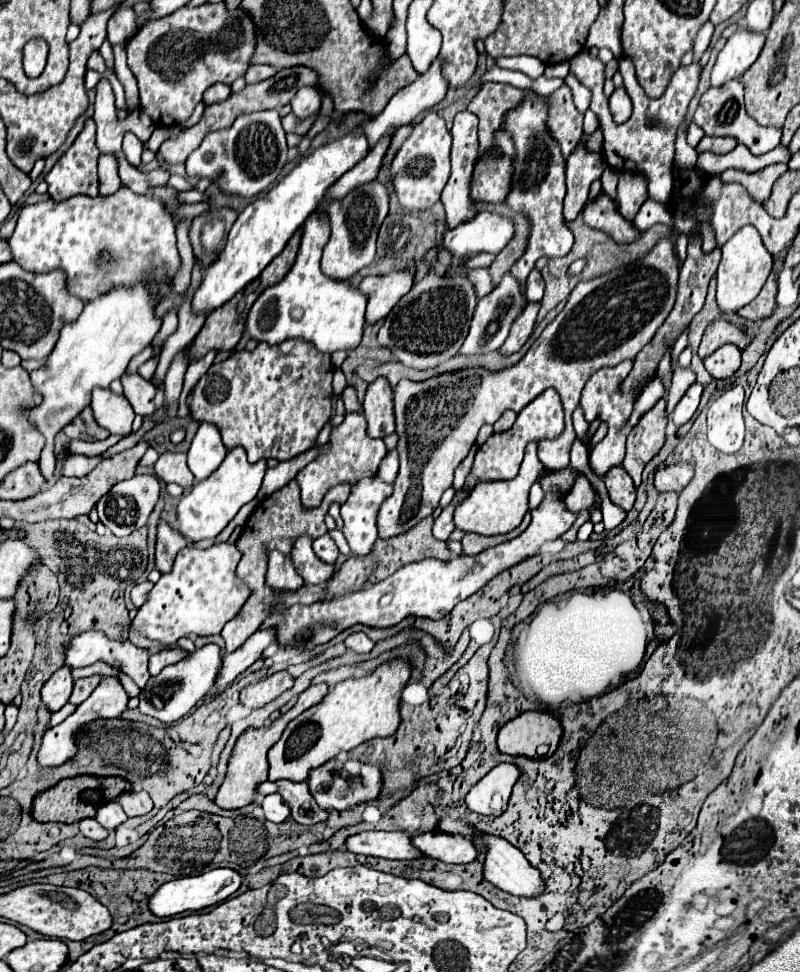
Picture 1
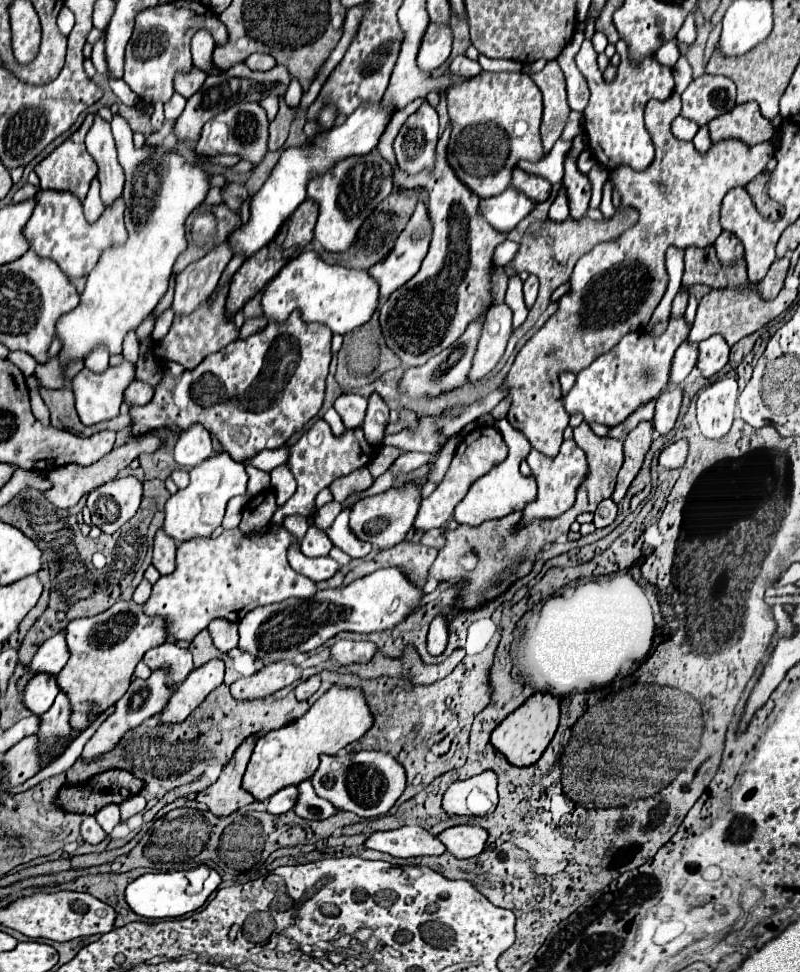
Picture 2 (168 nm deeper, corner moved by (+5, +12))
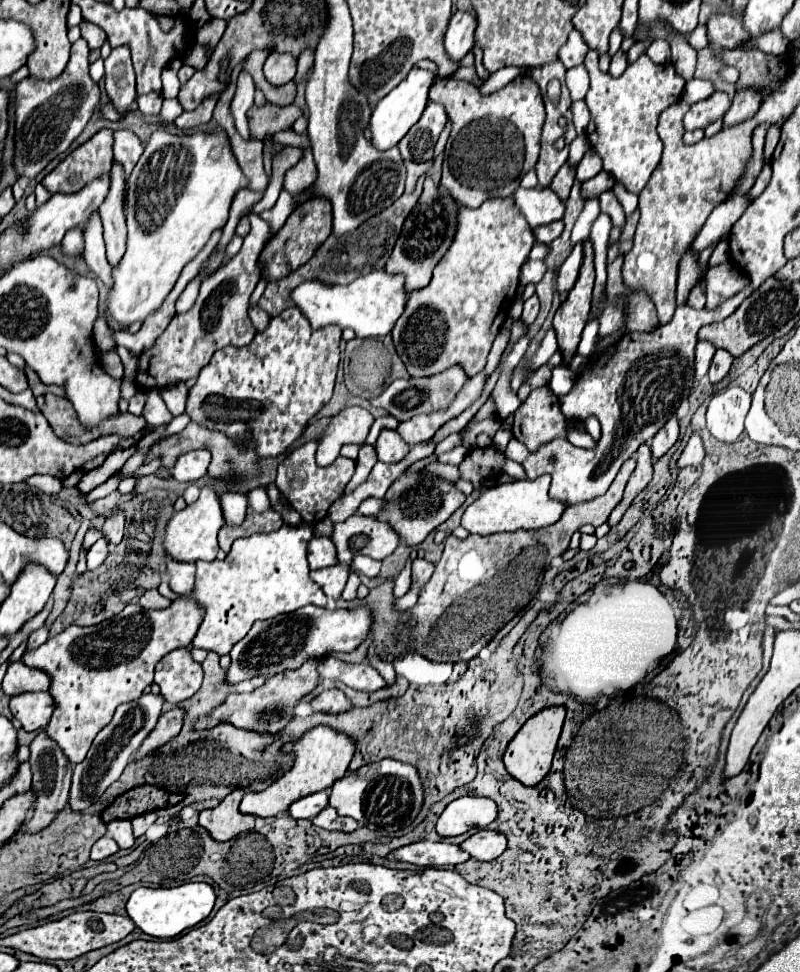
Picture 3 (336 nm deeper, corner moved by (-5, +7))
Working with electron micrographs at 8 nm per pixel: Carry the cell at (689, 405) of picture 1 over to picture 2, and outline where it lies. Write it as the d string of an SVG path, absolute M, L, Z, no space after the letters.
M678 386L668 388L666 392L662 392L662 396L656 402L656 410L654 410L654 430L662 436L668 434L674 428L674 422L678 418L678 410L682 404L682 390Z

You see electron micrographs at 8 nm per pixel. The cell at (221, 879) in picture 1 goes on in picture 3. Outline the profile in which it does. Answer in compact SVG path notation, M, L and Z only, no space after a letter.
M194 881L178 887L138 887L130 895L126 911L128 917L136 923L136 927L140 927L144 933L156 939L172 939L182 931L202 923L210 915L214 903L216 903L214 887L202 881Z

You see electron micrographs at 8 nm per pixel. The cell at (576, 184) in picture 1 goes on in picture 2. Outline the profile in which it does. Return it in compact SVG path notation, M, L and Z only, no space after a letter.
M560 190L560 194L556 196L554 204L550 206L548 220L552 220L552 222L564 222L566 218L568 218L568 198L566 198L566 192Z

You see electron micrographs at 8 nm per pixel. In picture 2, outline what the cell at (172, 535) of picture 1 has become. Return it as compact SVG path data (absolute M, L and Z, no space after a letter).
M158 530L154 538L152 564L162 576L168 576L176 570L176 542L170 540L170 536L166 536L162 530Z

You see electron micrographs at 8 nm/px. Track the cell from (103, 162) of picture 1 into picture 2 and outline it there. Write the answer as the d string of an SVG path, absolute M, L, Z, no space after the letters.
M94 178L94 182L90 184L90 190L88 190L88 196L86 200L82 202L82 208L84 208L84 218L88 222L96 222L104 210L104 206L100 204L100 192L98 192L98 180Z

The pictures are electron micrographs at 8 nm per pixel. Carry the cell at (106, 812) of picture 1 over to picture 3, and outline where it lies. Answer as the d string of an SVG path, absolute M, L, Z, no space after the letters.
M110 821L106 835L112 837L120 845L120 849L130 849L134 845L130 821Z

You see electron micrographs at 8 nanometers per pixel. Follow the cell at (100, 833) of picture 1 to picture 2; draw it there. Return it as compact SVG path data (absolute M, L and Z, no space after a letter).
M86 816L84 822L82 822L82 840L86 844L100 844L104 838L106 838L106 832L102 830L102 826L94 820L94 816Z

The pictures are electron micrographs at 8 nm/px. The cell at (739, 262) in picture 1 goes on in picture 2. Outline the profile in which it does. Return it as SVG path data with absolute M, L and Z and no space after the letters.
M722 232L720 238L716 240L716 254L718 254L718 260L722 262L722 266L730 266L734 264L736 260L744 258L744 252L742 252L742 244L736 240L736 236L730 236L730 232Z

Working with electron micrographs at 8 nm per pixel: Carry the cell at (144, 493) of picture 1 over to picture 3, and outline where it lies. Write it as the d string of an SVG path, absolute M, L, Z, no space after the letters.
M114 509L106 521L104 521L104 527L102 527L102 533L104 537L112 543L112 545L118 545L124 537L124 525L126 525L126 515L122 509Z

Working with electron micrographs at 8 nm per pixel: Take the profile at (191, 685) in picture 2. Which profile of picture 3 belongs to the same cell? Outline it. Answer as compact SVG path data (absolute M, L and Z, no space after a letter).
M174 707L174 709L166 711L166 713L160 717L158 725L154 727L154 731L152 731L152 733L144 739L144 743L140 745L140 749L138 749L138 753L136 753L136 759L144 757L146 753L158 749L160 745L164 745L166 741L170 741L172 737L176 737L176 735L180 733L182 725L184 725L184 715L186 715L186 711L180 709L180 707Z

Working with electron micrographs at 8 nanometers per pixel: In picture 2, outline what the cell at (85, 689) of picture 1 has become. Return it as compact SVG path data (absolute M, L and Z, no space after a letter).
M60 692L50 706L48 712L44 712L40 718L40 728L36 732L38 736L38 754L52 752L54 758L60 756L70 742L70 726L68 726L68 700L66 694Z

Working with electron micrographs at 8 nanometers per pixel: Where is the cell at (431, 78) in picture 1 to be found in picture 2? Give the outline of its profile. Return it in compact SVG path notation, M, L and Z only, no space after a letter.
M430 22L418 52L418 68L426 72L436 72L448 60L450 50L452 50L450 24Z

